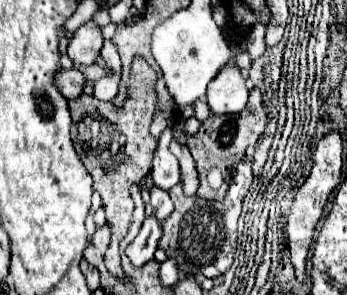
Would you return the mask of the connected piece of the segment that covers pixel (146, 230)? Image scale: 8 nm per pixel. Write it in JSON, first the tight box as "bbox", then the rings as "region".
{"bbox":[127,215,161,267],"region":[[[153,215],[145,219],[139,235],[133,239],[133,243],[127,247],[127,257],[135,267],[143,267],[153,259],[153,253],[157,251],[157,241],[161,239],[161,225],[153,221]]]}

